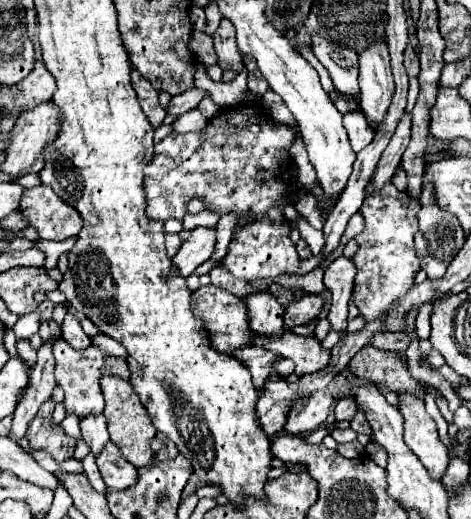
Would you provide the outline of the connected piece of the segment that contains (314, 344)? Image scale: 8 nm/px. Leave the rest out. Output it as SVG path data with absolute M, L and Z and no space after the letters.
M286 329L284 337L278 337L278 339L266 339L256 335L256 345L294 361L296 375L308 375L330 365L330 351L324 349L320 341L312 335L302 337Z

